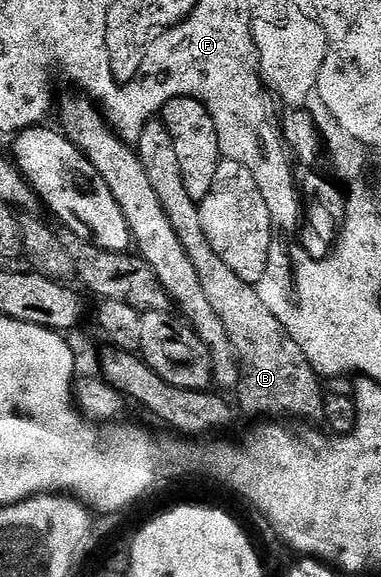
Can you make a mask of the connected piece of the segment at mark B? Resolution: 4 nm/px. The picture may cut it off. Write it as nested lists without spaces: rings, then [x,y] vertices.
[[[164,130],[142,131],[139,136],[139,155],[147,170],[147,178],[151,178],[151,186],[155,186],[155,194],[159,194],[159,202],[167,218],[171,218],[171,226],[175,226],[175,234],[179,234],[179,242],[183,242],[187,258],[191,258],[191,266],[195,266],[199,274],[200,285],[212,309],[222,319],[230,335],[238,364],[235,389],[238,407],[241,406],[249,414],[287,414],[307,418],[309,422],[315,422],[315,419],[322,421],[325,417],[325,392],[323,388],[309,388],[309,384],[313,384],[314,378],[318,377],[309,360],[285,332],[275,314],[267,310],[256,287],[243,282],[243,278],[235,275],[227,267],[227,262],[223,262],[215,250],[211,250],[207,234],[203,234],[198,201],[193,200],[191,194],[187,194],[187,186],[183,186],[179,154],[175,154],[175,142],[171,142],[171,134]]]

